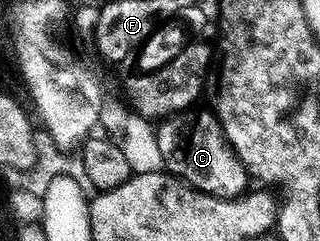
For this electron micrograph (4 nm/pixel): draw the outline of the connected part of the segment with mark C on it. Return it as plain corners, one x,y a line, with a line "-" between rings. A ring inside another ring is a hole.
210,111
196,112
173,114
157,126
156,137
164,167
168,173
203,193
224,199
241,196
250,183
244,164
225,139
215,114

